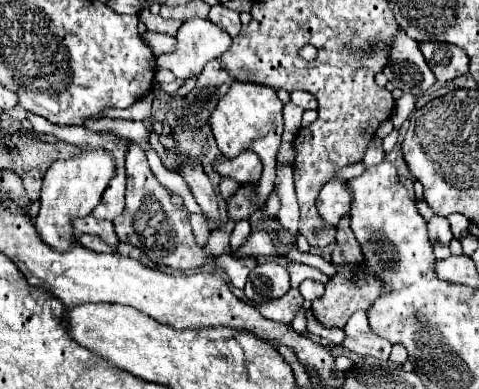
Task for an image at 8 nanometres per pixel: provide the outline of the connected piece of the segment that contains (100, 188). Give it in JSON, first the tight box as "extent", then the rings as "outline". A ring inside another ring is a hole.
{"extent":[35,148,115,252],"outline":[[[99,148],[83,150],[81,156],[71,160],[53,162],[47,174],[43,176],[41,210],[35,220],[35,230],[41,236],[41,240],[53,250],[59,250],[59,252],[69,250],[71,244],[75,242],[73,220],[85,218],[93,212],[93,208],[99,204],[113,174],[115,174],[113,156],[107,150],[99,150]]]}

